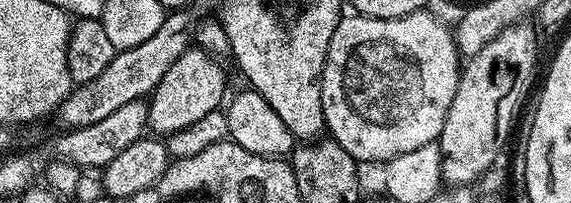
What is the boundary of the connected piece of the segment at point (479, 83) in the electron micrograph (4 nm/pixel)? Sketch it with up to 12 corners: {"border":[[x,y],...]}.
{"border":[[521,21],[463,64],[438,140],[445,184],[493,170],[536,75]]}

